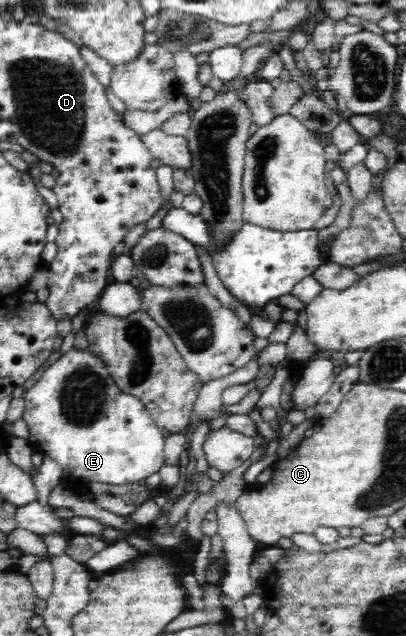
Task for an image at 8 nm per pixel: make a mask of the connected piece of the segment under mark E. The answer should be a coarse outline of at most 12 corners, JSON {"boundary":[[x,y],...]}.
{"boundary":[[72,348],[25,392],[29,444],[74,488],[144,483],[164,432]]}

